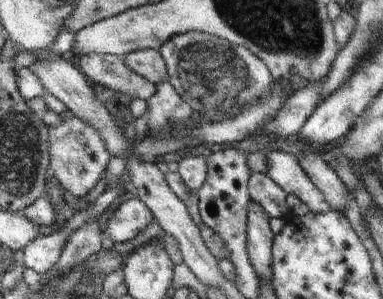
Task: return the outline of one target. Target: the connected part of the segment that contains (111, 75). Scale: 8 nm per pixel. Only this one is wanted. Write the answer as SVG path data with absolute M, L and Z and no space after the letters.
M105 53L81 54L79 68L89 84L101 84L115 92L148 101L157 90L156 84L133 72L121 58Z

